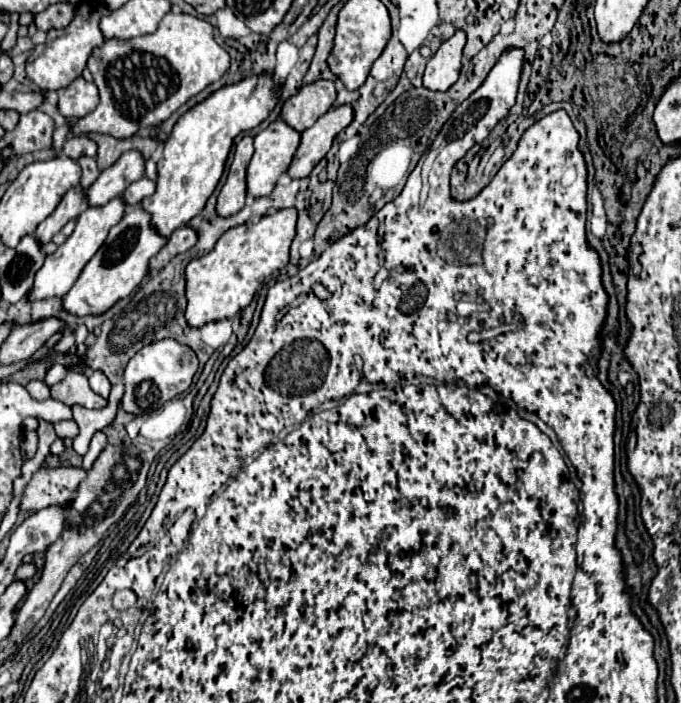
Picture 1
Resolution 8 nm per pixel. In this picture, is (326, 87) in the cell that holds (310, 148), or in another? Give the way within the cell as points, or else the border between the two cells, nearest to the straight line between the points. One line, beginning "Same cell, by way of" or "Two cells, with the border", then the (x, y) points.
Two cells, with the border (301, 132), (312, 127), (319, 117), (325, 115), (336, 104)

